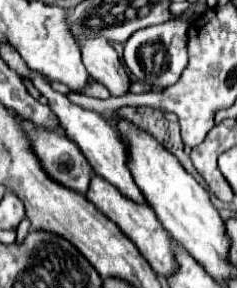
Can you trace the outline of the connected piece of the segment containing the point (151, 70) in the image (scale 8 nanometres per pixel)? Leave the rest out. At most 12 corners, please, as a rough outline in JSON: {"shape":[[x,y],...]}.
{"shape":[[187,24],[135,32],[125,44],[139,82],[173,86],[187,62]]}

